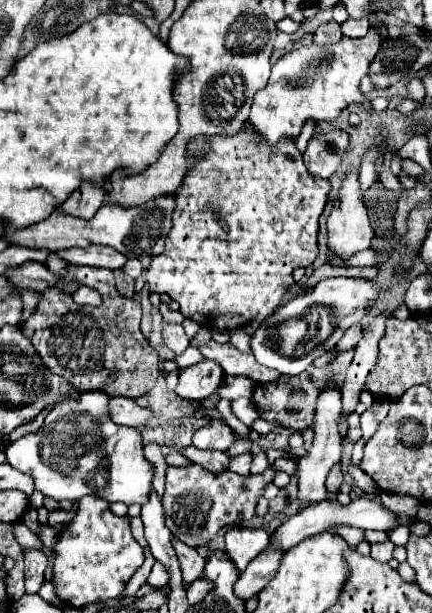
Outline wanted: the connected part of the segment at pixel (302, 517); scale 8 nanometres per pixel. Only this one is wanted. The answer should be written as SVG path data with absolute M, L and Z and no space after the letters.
M358 498L352 500L348 506L342 506L336 500L322 500L322 502L312 502L306 504L296 516L292 516L288 522L284 522L278 532L272 534L272 542L280 548L280 550L288 550L292 546L296 546L300 540L304 540L306 536L314 536L320 534L332 526L356 526L356 528L364 528L364 530L382 530L388 532L390 528L394 528L396 518L400 518L400 524L408 524L410 518L404 518L400 514L394 514L390 510L386 510L382 504L374 502L374 500L366 500L366 498Z

